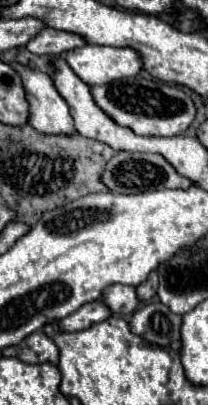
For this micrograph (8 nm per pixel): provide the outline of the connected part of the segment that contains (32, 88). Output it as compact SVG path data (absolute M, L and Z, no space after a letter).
M17 64L17 72L23 78L23 86L29 98L31 126L47 136L73 136L77 134L73 126L73 118L69 112L69 104L57 92L53 78L45 72L31 70L27 66Z

